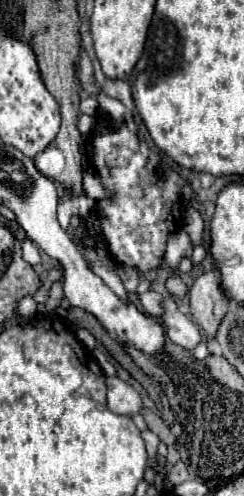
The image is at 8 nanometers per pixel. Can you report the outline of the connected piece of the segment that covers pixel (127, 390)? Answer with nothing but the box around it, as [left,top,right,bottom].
[106,376,142,416]

